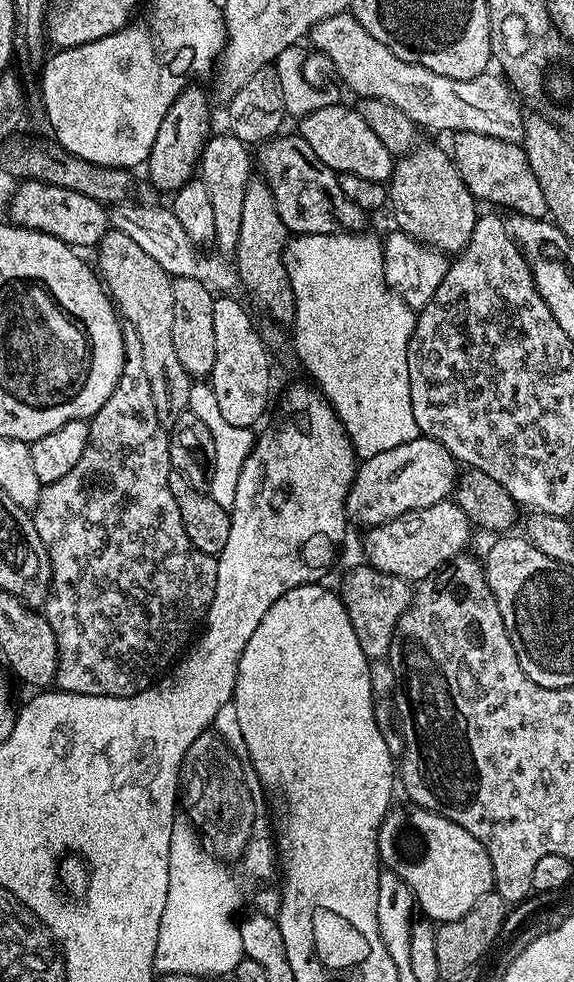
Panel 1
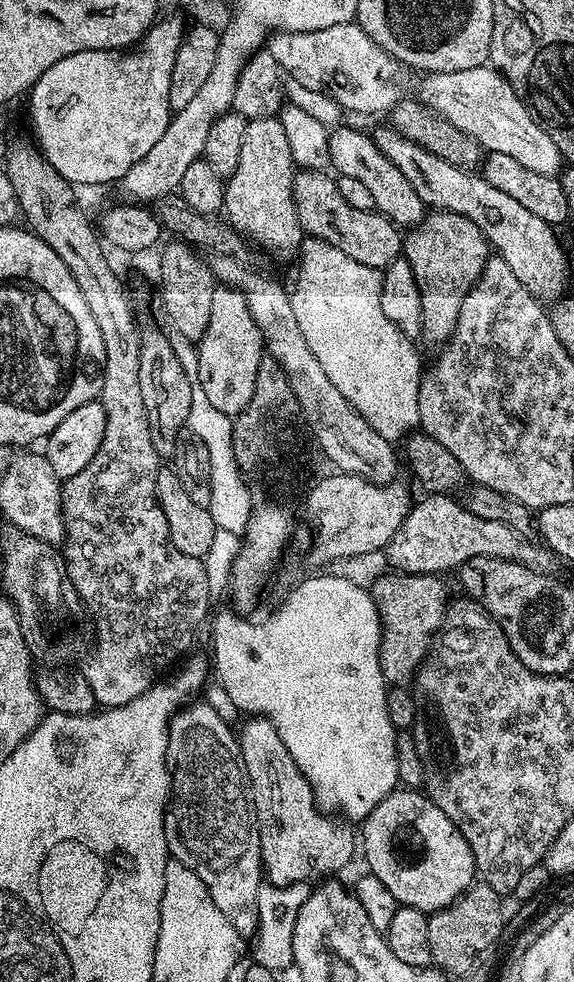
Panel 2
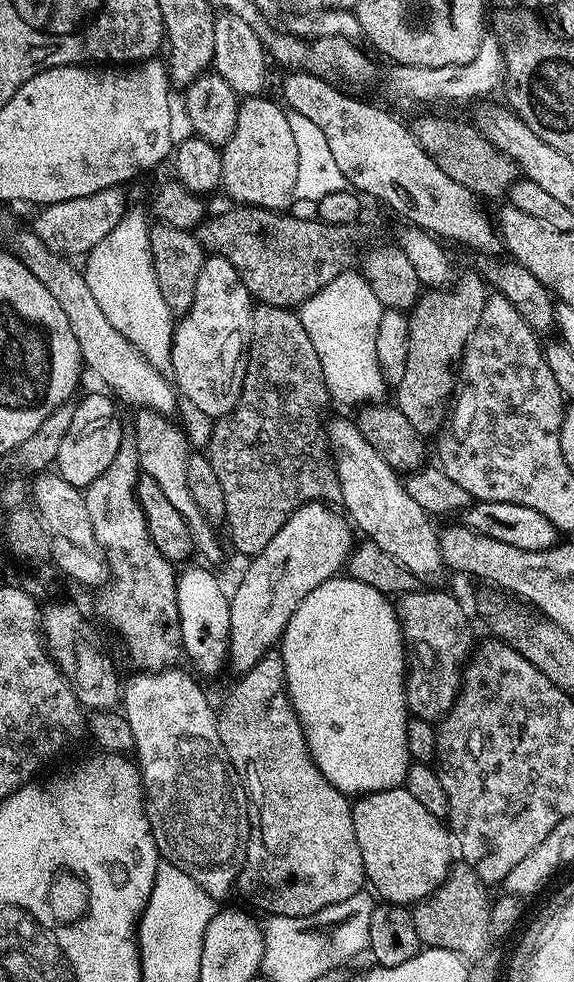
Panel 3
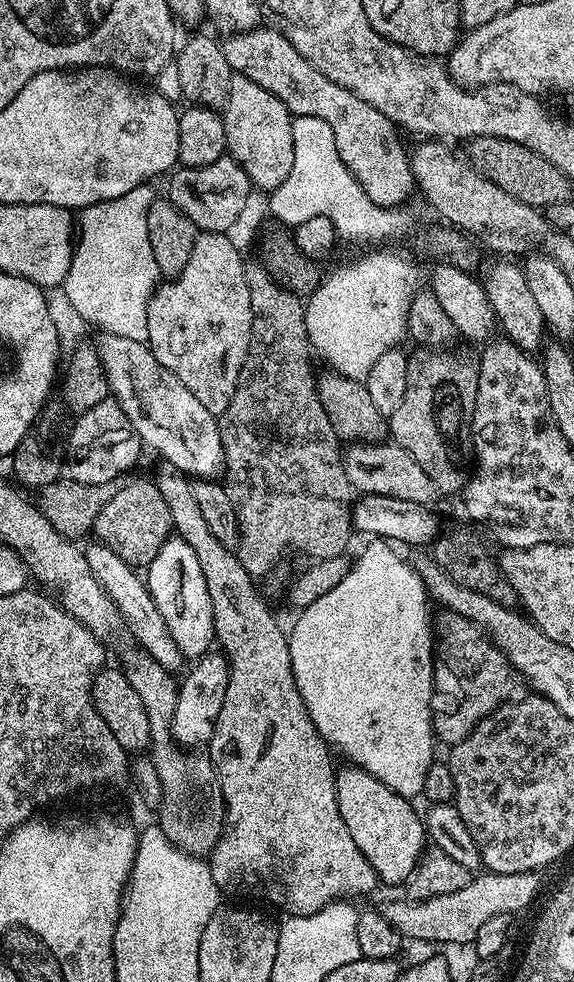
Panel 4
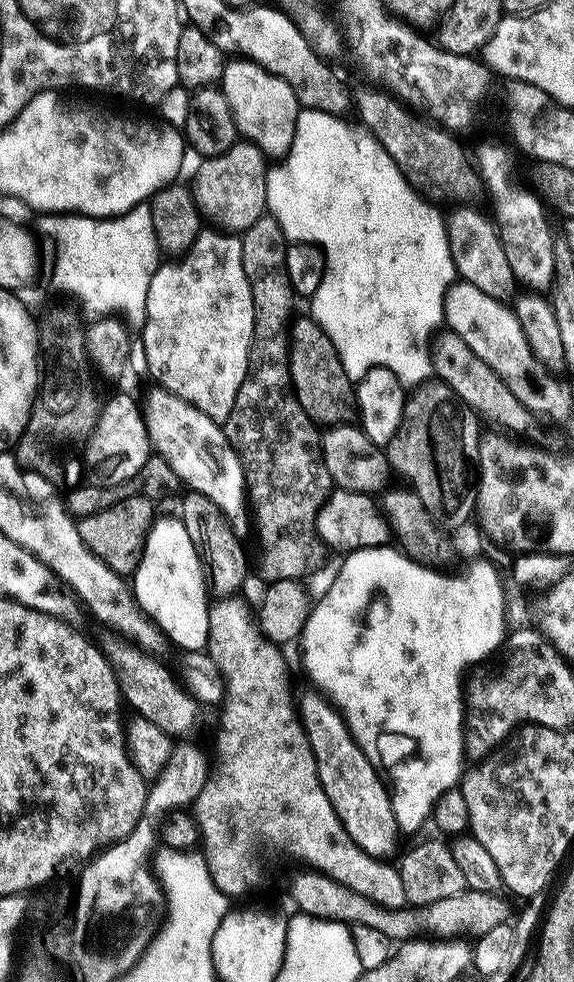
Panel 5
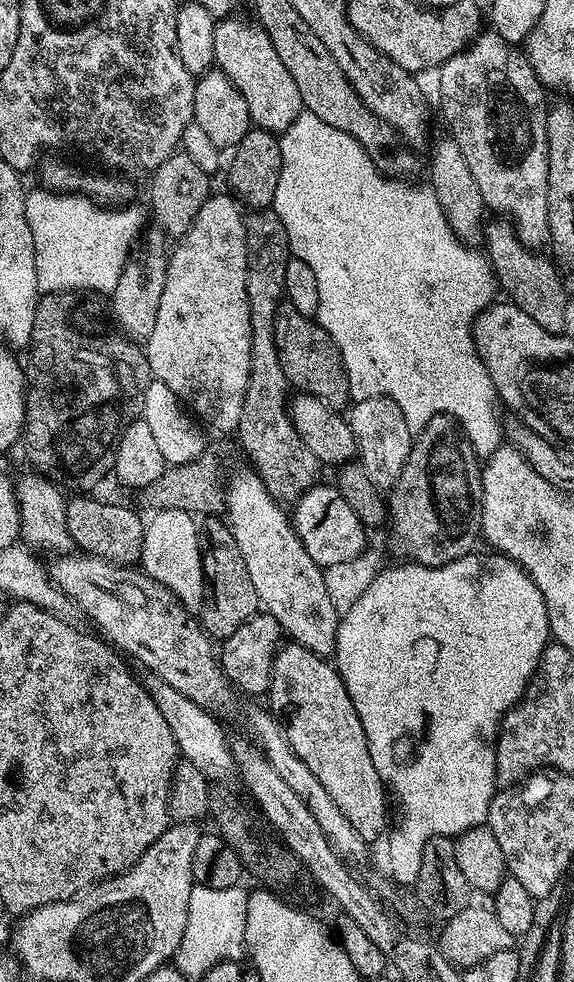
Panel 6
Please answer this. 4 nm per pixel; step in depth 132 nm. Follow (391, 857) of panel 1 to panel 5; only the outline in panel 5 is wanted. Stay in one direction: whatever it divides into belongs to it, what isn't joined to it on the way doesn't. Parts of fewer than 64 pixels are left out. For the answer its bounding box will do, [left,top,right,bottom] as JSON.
[298,691,398,858]

